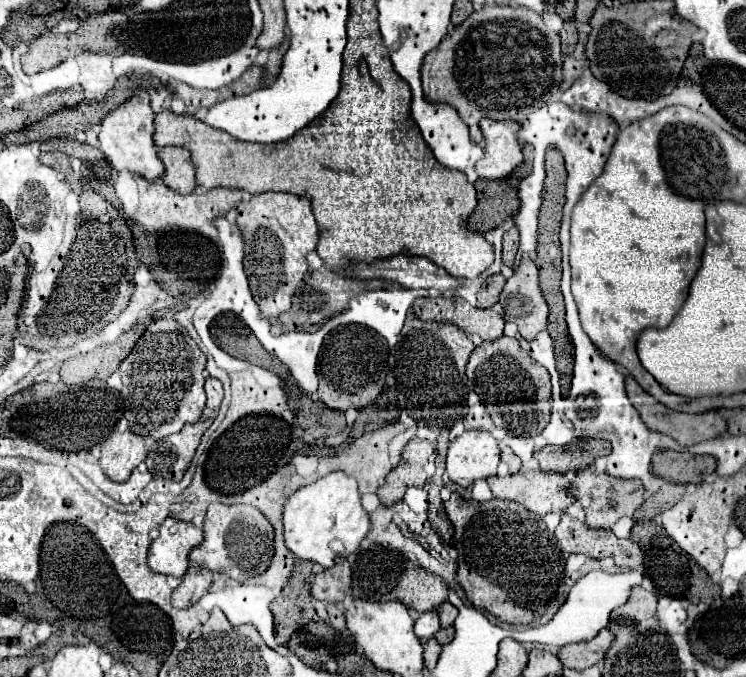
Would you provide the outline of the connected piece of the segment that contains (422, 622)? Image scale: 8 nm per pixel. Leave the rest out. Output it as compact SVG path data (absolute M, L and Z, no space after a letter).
M424 612L424 614L420 614L420 618L414 624L414 632L422 640L432 638L438 630L440 630L440 620L438 620L436 612Z

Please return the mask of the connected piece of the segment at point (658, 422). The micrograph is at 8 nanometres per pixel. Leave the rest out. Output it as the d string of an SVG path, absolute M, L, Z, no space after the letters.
M626 378L626 392L628 392L632 406L638 410L640 418L644 420L644 424L654 432L662 432L662 434L672 436L680 446L692 446L692 444L698 444L704 440L712 440L712 438L726 432L726 420L718 412L706 412L706 414L674 412L674 410L666 408L664 404L656 402L656 398L652 398L648 392L644 392L634 378Z

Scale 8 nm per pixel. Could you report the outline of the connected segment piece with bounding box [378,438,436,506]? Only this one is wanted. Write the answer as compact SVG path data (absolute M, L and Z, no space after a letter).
M410 440L408 446L404 448L402 462L386 476L386 482L378 488L378 498L384 506L392 506L402 500L404 492L410 486L422 488L428 480L426 476L426 462L430 456L434 456L434 446L426 440Z

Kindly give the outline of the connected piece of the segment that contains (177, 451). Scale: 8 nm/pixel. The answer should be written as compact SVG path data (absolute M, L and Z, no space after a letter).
M208 378L206 380L206 396L208 396L208 400L206 400L206 408L204 408L204 412L202 412L202 416L200 416L200 420L196 422L196 424L186 424L180 432L176 432L176 434L170 434L170 436L166 436L166 438L162 438L162 440L156 440L150 448L148 448L148 456L146 456L146 466L148 466L148 470L152 470L152 474L162 474L164 478L170 478L170 480L174 480L174 482L178 482L178 480L182 480L182 476L184 476L184 472L186 472L186 468L188 468L188 464L190 464L190 460L192 460L192 456L194 456L194 452L196 452L196 448L198 448L198 444L200 444L200 438L202 438L202 434L210 428L210 424L214 422L214 418L216 418L216 414L218 414L218 410L220 410L220 402L222 402L222 384L220 384L220 380L216 380L216 378Z

